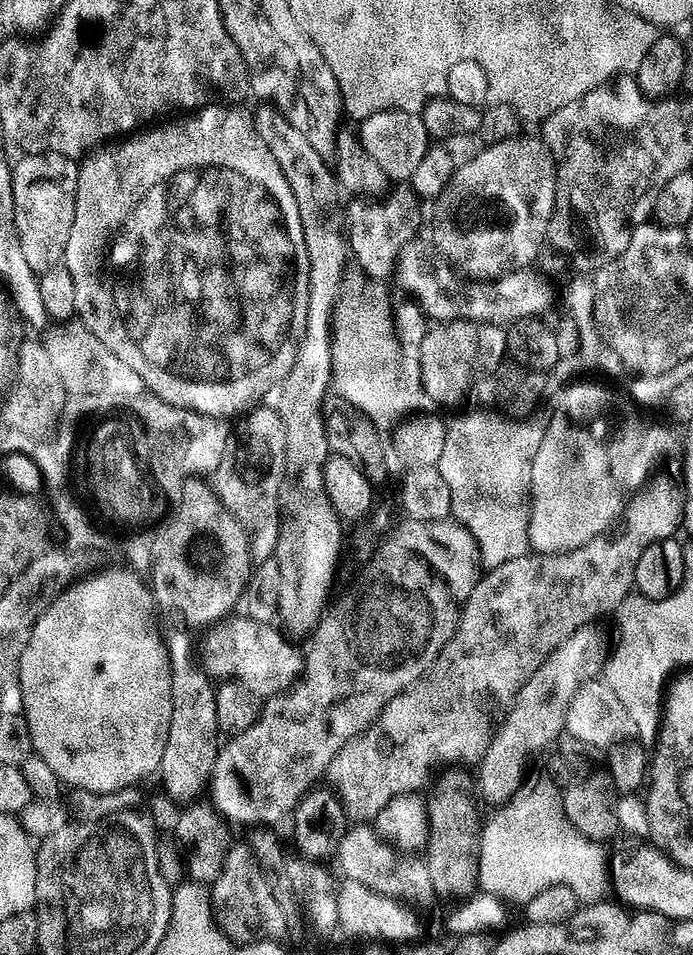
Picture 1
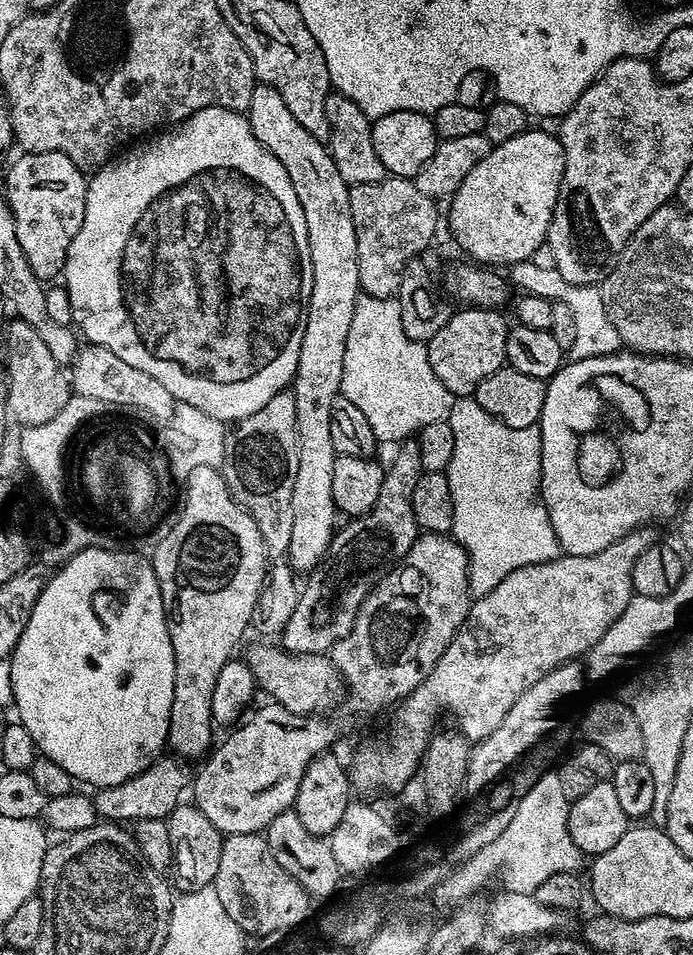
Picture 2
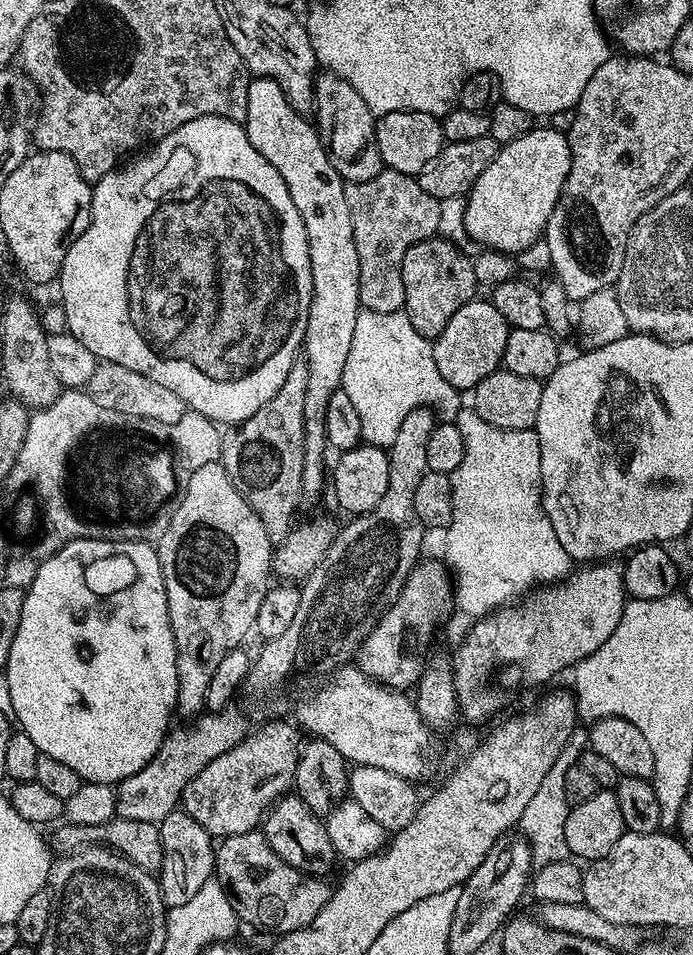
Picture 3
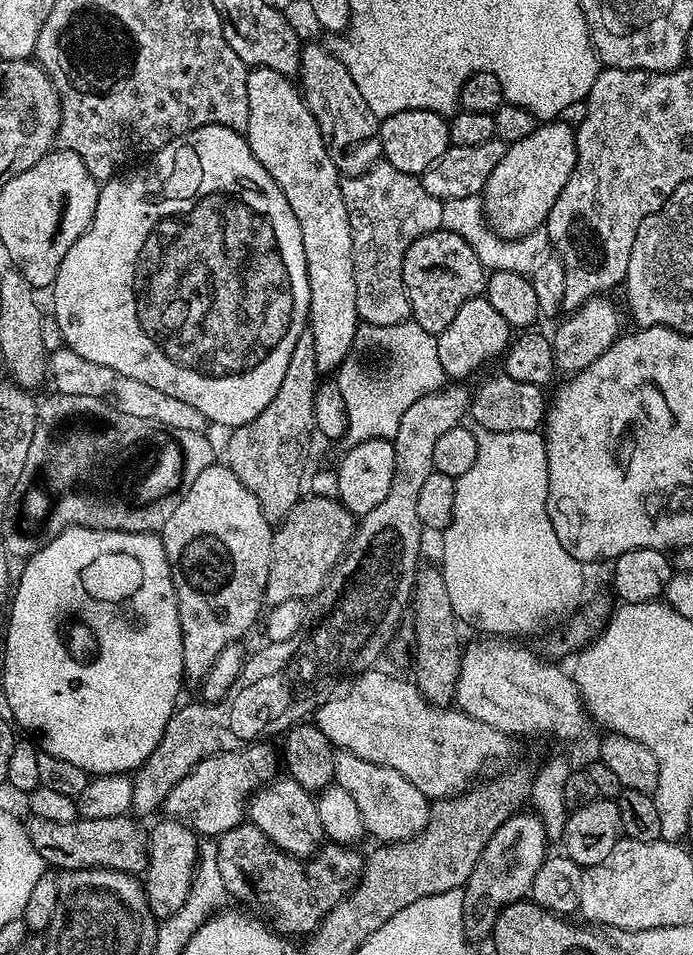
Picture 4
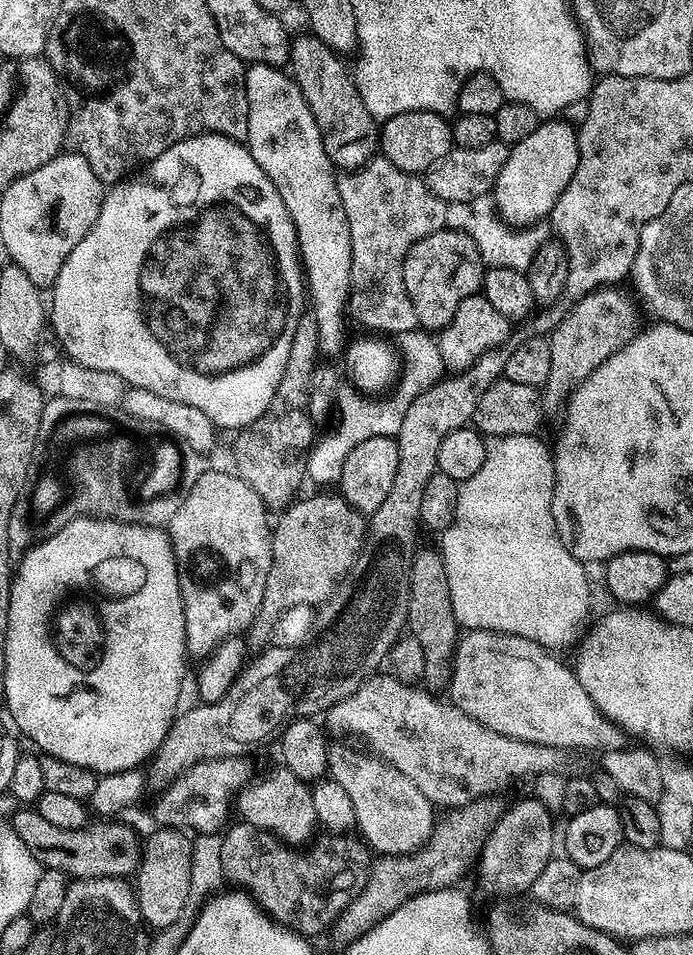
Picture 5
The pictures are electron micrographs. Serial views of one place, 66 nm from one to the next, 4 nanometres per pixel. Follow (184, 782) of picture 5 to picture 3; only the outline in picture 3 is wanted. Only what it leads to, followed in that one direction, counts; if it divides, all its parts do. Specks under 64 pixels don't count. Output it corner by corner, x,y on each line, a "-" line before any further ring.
272,720
260,729
249,731
242,742
226,754
214,758
186,786
182,811
190,814
213,838
253,831
268,814
268,809
296,782
296,760
302,747
302,732
295,723

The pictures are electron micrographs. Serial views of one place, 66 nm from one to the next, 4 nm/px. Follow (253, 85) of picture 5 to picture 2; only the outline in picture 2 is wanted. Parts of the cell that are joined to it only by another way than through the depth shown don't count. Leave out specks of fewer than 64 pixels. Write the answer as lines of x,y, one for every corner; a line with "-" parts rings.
257,83
250,94
246,113
254,138
286,166
290,186
302,202
306,214
306,238
310,246
312,293
308,314
304,318
302,350
298,354
296,377
290,391
294,394
294,418
298,442
298,472
294,474
294,492
290,509
290,546
287,563
300,574
312,572
328,552
337,531
338,513
334,502
334,462
338,450
330,438
332,403
341,395
342,358
346,354
346,334
360,292
358,278
358,242
354,234
354,218
350,214
350,185
338,174
325,141
314,138
294,114
290,114
282,94
268,84

